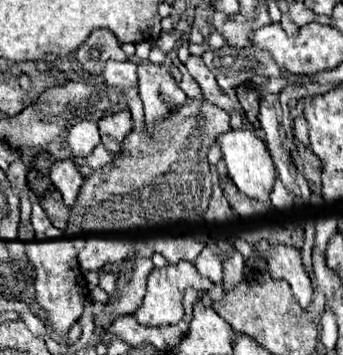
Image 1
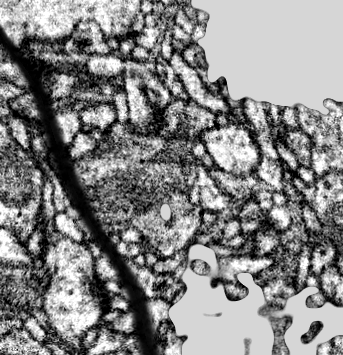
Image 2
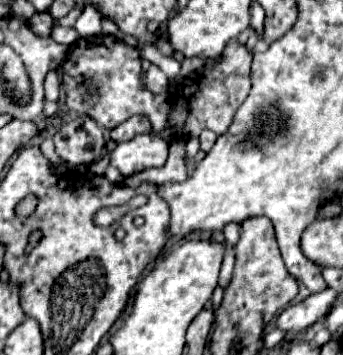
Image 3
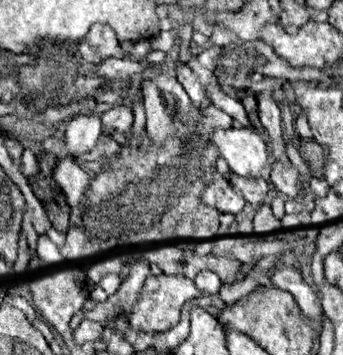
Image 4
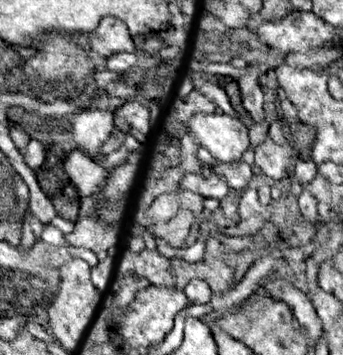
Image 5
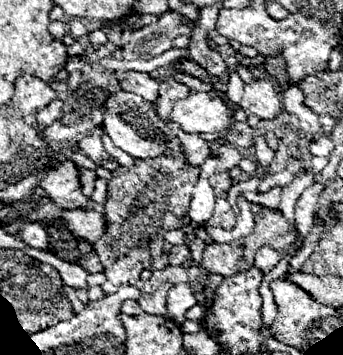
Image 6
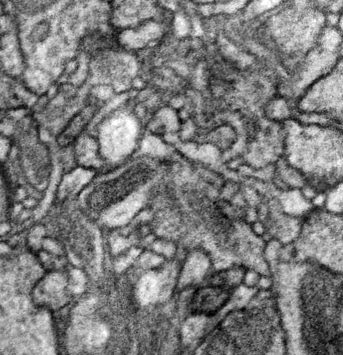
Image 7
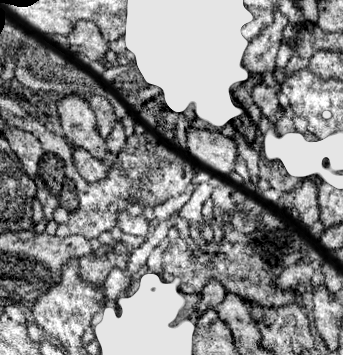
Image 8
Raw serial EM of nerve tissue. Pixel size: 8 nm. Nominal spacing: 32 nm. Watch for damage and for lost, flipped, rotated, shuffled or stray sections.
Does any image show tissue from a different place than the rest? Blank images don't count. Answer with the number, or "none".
3

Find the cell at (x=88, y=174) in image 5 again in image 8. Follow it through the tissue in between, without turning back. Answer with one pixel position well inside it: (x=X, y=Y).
(x=92, y=170)

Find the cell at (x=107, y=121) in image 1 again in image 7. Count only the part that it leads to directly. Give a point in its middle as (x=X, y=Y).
(x=117, y=243)

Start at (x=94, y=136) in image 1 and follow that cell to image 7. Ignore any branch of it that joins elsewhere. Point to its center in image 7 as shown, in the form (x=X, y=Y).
(x=150, y=289)

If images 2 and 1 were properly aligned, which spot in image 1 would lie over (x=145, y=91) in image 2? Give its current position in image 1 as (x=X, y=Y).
(x=162, y=96)

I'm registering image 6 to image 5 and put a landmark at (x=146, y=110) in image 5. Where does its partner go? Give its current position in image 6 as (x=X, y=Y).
(x=96, y=139)

